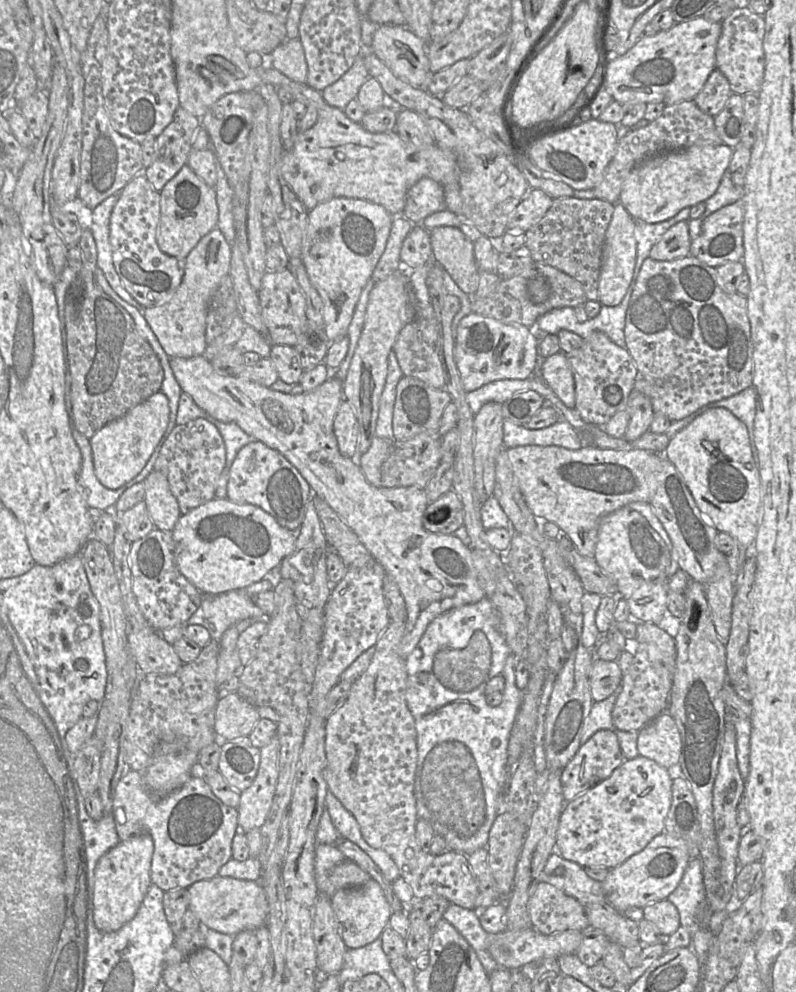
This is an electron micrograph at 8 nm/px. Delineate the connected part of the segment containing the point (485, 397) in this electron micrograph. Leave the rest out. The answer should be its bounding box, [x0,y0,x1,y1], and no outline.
[466,375,577,424]

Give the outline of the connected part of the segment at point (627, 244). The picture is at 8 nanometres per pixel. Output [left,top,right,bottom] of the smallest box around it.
[598,204,637,306]

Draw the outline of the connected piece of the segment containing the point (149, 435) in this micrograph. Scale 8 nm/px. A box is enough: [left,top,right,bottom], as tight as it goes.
[89,392,169,490]

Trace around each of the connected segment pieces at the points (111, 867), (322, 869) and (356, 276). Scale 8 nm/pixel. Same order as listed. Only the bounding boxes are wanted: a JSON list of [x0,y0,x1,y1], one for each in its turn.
[[90,832,153,932],[314,844,346,898],[301,197,393,341]]

